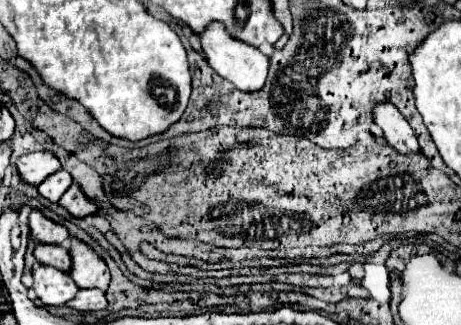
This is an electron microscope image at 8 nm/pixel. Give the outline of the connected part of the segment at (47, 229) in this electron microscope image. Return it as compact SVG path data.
M32 209L30 211L28 225L30 225L30 233L36 237L38 243L60 245L62 241L68 239L68 229L64 225L54 223L48 217L44 217L42 211L38 211L38 209Z

